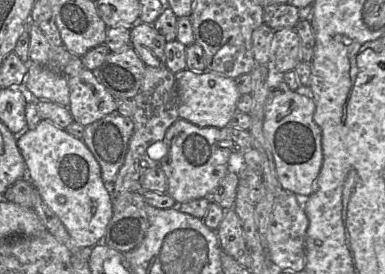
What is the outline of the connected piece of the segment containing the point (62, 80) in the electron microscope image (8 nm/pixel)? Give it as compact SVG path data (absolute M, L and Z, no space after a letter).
M35 62L27 64L28 71L23 84L31 93L30 99L49 101L68 108L68 77Z

